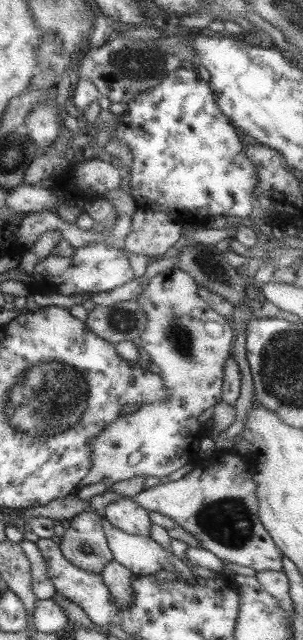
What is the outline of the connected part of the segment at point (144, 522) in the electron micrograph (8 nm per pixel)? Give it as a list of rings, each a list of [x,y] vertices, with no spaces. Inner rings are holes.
[[[124,496],[119,501],[113,501],[105,506],[103,517],[123,533],[141,537],[149,535],[151,523],[147,512],[128,497]]]

